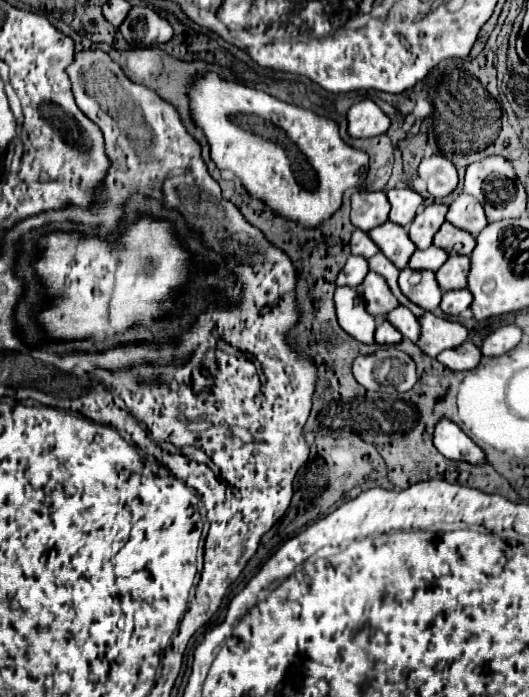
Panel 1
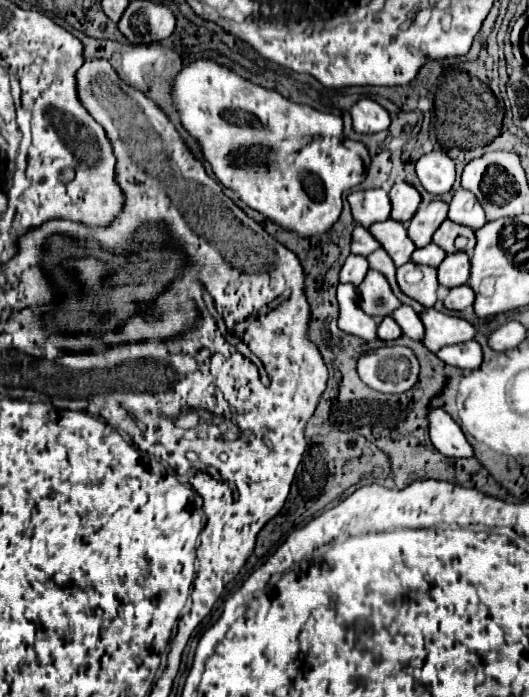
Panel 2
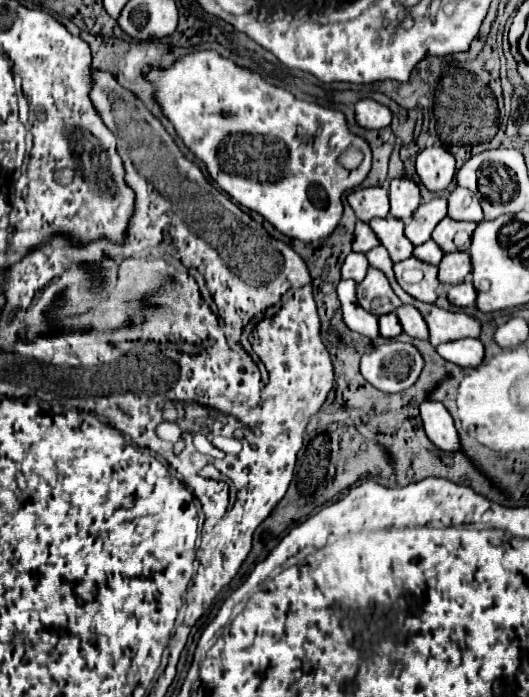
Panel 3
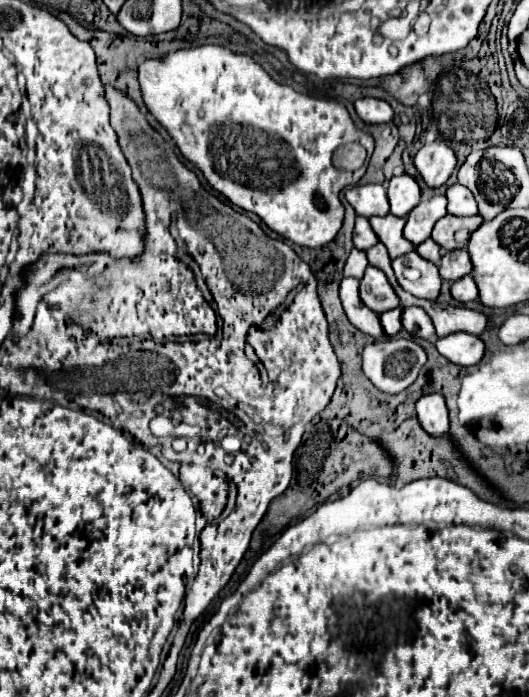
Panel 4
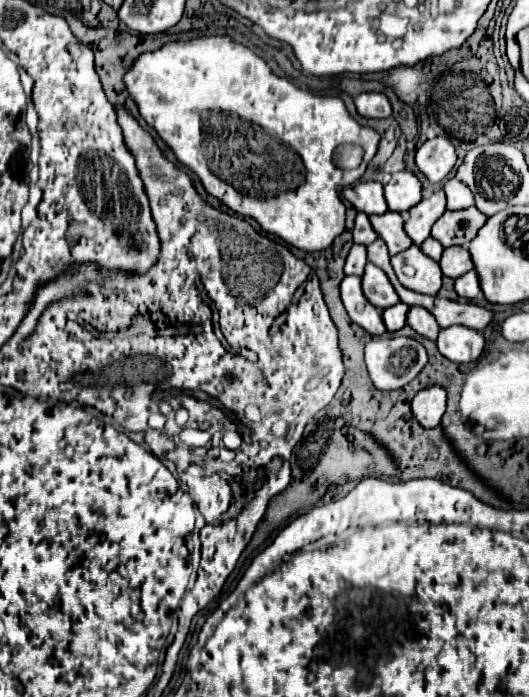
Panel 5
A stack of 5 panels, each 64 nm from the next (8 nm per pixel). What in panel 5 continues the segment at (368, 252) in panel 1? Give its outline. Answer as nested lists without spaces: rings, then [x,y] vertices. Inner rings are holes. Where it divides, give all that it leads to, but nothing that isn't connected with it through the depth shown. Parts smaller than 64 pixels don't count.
[[[364,212],[356,214],[356,226],[354,226],[352,234],[354,234],[354,242],[364,244],[364,246],[372,244],[378,238],[378,234],[374,232],[374,228],[372,228],[372,224]]]

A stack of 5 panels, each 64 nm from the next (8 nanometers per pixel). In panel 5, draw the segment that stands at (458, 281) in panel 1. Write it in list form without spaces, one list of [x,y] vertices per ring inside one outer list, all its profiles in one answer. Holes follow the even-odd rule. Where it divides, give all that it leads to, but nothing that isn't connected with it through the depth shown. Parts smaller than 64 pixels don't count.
[[[452,246],[446,248],[442,258],[440,258],[440,268],[444,276],[450,278],[458,278],[462,274],[466,274],[468,270],[474,268],[474,262],[470,258],[470,252],[464,246]]]

